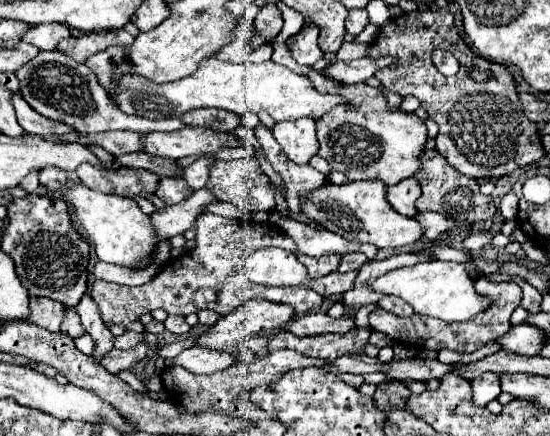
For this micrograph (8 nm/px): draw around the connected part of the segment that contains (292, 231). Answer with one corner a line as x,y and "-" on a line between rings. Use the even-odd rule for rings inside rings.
277,210
269,212
271,222
283,228
297,244
297,250
305,256
327,256
327,254
347,254
347,252
363,252
369,260
375,258
377,246
371,244
359,244
359,242
347,242
345,238
339,238
337,234
331,234
329,230
313,228
305,222
297,222
293,218
281,218

